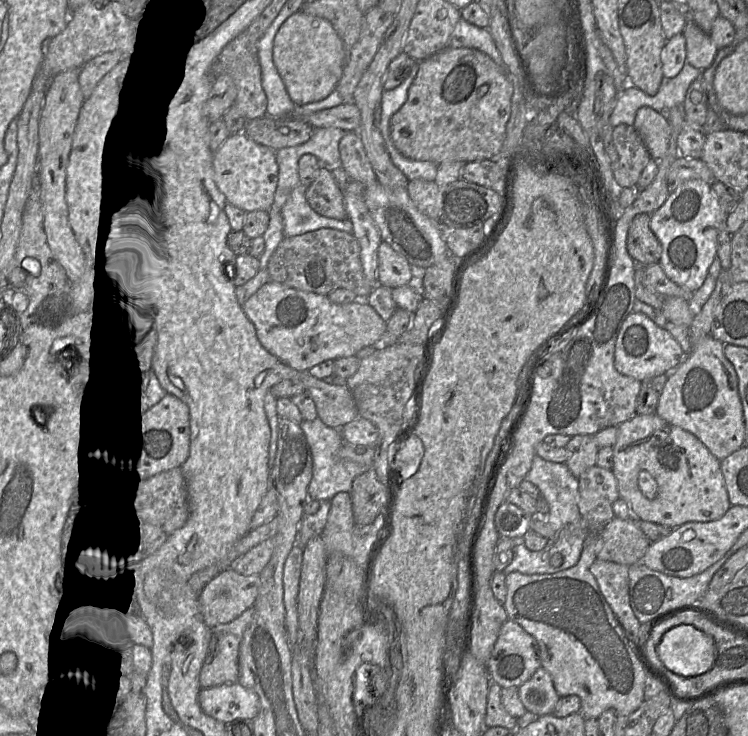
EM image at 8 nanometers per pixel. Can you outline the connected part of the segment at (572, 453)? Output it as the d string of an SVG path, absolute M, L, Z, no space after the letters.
M573 436L565 447L568 452L565 464L577 479L586 470L596 465L599 448L593 436Z

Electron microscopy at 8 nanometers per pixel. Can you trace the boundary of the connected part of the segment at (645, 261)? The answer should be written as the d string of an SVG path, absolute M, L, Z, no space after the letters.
M641 213L632 220L627 235L627 250L643 266L659 263L662 245L650 228L650 214Z

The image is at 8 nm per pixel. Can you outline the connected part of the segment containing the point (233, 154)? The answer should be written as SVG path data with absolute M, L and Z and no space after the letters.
M244 132L229 134L213 152L213 180L225 195L226 202L245 212L268 211L275 198L279 180L279 167L276 152L270 147L257 143Z

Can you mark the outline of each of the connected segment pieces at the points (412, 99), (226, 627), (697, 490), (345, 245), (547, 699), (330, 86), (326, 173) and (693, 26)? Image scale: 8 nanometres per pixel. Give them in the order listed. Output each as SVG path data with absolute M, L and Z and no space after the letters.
M446 47L419 63L417 75L408 89L406 102L391 117L391 140L403 156L416 161L440 165L490 160L498 156L504 143L513 91L513 85L503 68L487 54L474 48Z
M254 606L235 620L211 628L208 652L199 675L201 689L238 682L239 646L253 614Z
M638 415L618 426L613 446L613 467L620 498L613 504L619 519L635 517L641 521L660 524L671 529L688 522L710 522L723 517L731 507L718 460L693 434L671 425L658 415Z
M321 228L301 235L284 237L271 255L267 270L270 280L300 291L328 295L338 288L353 291L358 299L366 299L375 287L366 279L360 247L355 237L333 228Z
M542 666L518 687L518 694L526 710L539 717L553 714L560 700L550 674Z
M299 10L277 30L272 58L289 97L301 106L327 97L336 88L347 60L347 51L328 20Z
M321 166L305 194L309 205L318 214L339 220L347 218L343 192L329 168Z
M692 21L686 23L683 35L686 39L686 61L699 70L709 68L719 51L709 33Z

